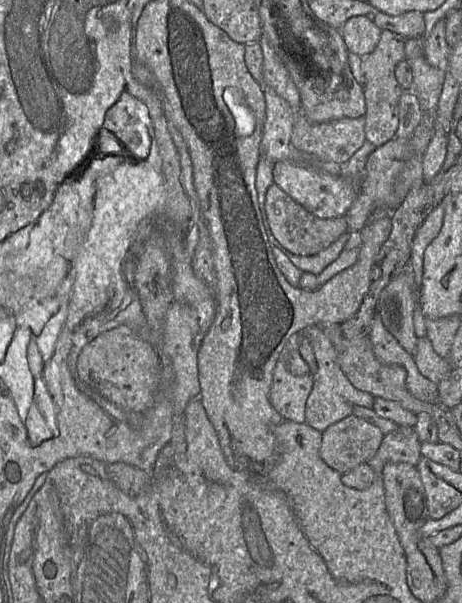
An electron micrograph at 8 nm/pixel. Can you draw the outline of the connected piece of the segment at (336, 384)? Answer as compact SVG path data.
M318 325L308 327L303 335L306 336L313 348L317 369L313 373L313 387L306 403L306 423L317 431L323 432L332 424L353 415L353 408L361 406L371 408L374 396L356 389L342 371L336 351L325 333Z

